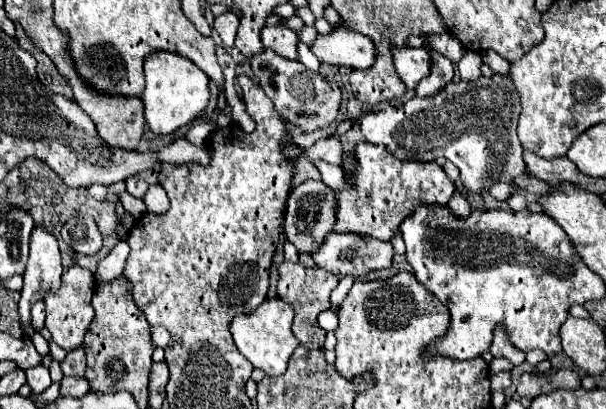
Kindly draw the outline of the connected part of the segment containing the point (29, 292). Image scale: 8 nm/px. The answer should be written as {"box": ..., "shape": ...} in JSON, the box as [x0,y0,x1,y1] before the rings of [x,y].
{"box":[18,226,62,338],"shape":[[[34,226],[30,236],[30,258],[24,272],[22,298],[18,302],[18,316],[26,338],[31,338],[27,329],[30,325],[32,305],[36,300],[42,300],[48,292],[58,290],[60,276],[62,264],[56,238],[46,232],[44,226]]]}

